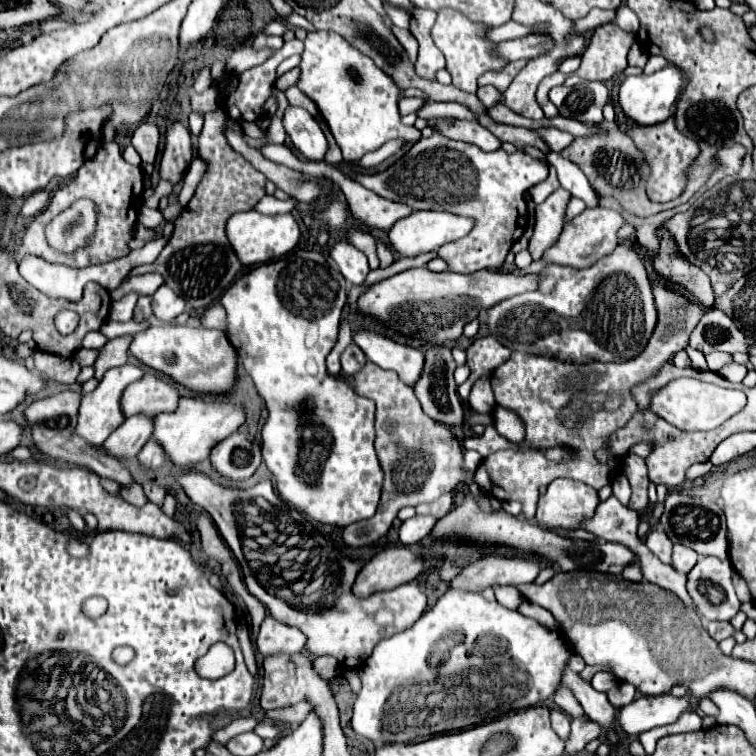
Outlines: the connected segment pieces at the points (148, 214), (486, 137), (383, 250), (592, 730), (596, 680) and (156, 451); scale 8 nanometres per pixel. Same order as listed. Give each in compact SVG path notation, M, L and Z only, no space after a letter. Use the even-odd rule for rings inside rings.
M142 207L140 209L140 215L138 215L138 221L146 227L152 227L152 229L158 229L162 223L164 223L164 217L158 209L150 209L150 207Z
M444 119L438 121L438 133L456 139L456 141L464 141L464 143L472 143L484 151L496 151L502 147L502 141L498 137L494 137L486 127L482 127L480 123L470 123L470 121L458 121L454 119L452 123L446 123Z
M380 239L376 241L376 247L378 247L378 259L380 259L380 269L386 269L394 263L394 255L392 255L392 249L388 245L384 245Z
M580 715L580 717L572 719L572 733L570 733L570 739L566 743L566 755L574 755L574 753L584 751L584 747L592 739L602 737L602 733L604 733L602 727L586 715Z
M596 673L594 677L592 677L592 687L596 689L596 691L602 691L602 693L606 693L608 689L612 689L618 681L616 681L616 677L614 675L610 675L610 673Z
M150 439L142 447L138 459L144 467L160 467L166 461L166 451L162 451L162 445L158 445L158 443L154 443L154 439Z

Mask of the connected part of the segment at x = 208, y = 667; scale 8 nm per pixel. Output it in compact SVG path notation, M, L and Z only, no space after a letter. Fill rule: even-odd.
M216 643L196 661L196 673L204 679L220 679L234 669L234 651L226 643Z

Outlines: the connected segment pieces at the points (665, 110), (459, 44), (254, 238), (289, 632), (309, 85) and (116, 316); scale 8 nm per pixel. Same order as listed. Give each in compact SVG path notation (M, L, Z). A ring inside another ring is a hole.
M666 65L664 69L652 73L652 75L638 75L638 77L626 77L620 85L620 107L638 125L656 125L666 121L676 111L676 101L682 93L684 75L676 65Z
M442 9L438 11L436 23L430 31L434 45L444 53L446 57L446 65L448 71L452 75L452 85L466 91L466 93L476 93L476 79L486 73L486 71L502 71L508 61L502 59L500 55L494 53L494 45L486 35L488 35L488 27L482 27L474 21L470 21L466 15L462 15L460 11L454 9Z
M252 209L252 211L234 213L230 217L228 225L226 225L226 235L244 265L258 265L258 263L274 261L274 259L286 255L288 251L292 251L296 247L296 243L300 241L300 227L290 213L262 215L256 209Z
M268 613L256 635L256 647L264 657L274 655L274 653L292 655L306 647L306 635L302 635L302 631L298 631L286 623L280 623L278 619L274 619Z
M312 31L302 53L302 77L298 87L316 103L328 123L344 161L360 161L366 153L380 149L390 139L418 141L420 131L400 121L400 89L372 59L350 47L346 39L332 31Z
M130 291L129 294L118 299L118 301L112 301L112 307L110 307L110 317L114 321L126 322L133 318L134 308L136 306L139 295Z

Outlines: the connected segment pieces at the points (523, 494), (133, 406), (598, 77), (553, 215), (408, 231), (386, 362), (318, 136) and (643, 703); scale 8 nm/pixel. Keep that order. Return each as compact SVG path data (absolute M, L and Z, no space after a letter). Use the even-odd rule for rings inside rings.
M652 275L652 291L658 309L656 329L646 345L646 349L624 363L562 363L554 357L528 355L524 351L514 351L512 357L494 371L492 389L496 403L504 409L514 411L524 427L524 443L518 443L518 451L506 449L488 455L478 473L476 483L484 493L492 493L500 501L516 499L522 501L526 519L534 517L538 487L548 485L558 477L582 481L596 491L610 485L620 473L622 459L612 451L612 435L626 427L632 415L638 413L638 403L630 395L630 389L658 375L660 367L674 357L674 353L688 347L690 333L698 325L698 319L706 309L686 295L670 289L662 279ZM554 447L566 447L568 457L562 461L550 461L544 451Z
M144 375L144 379L132 383L122 393L122 411L126 417L136 413L158 415L164 411L174 411L178 407L178 389L166 375Z
M602 25L596 29L596 35L592 35L592 39L588 41L586 51L582 53L582 65L578 67L576 75L588 81L606 81L616 73L622 73L626 69L626 55L632 47L632 43L636 41L634 35L626 33L626 31L618 31L618 25ZM600 31L618 31L618 35L602 35Z
M563 188L557 189L543 203L536 206L534 235L530 239L530 253L534 261L542 257L566 227L566 207L572 195Z
M414 211L412 215L404 217L402 221L398 221L388 237L392 247L402 255L402 257L416 257L420 253L428 253L428 251L436 251L446 243L452 243L456 239L462 239L464 235L468 235L474 227L474 219L464 217L464 215L454 215L448 211Z
M360 329L352 335L354 343L364 351L364 355L382 369L392 369L406 385L414 385L422 365L424 353L416 347L402 345L386 335L380 335L370 329Z
M288 107L284 113L284 129L294 145L294 149L304 159L324 159L328 151L328 141L316 123L316 119L302 107Z
M672 693L656 695L656 697L638 697L630 705L620 709L620 725L630 735L640 735L648 729L672 725L678 721L682 713L690 709L690 699L674 697Z

